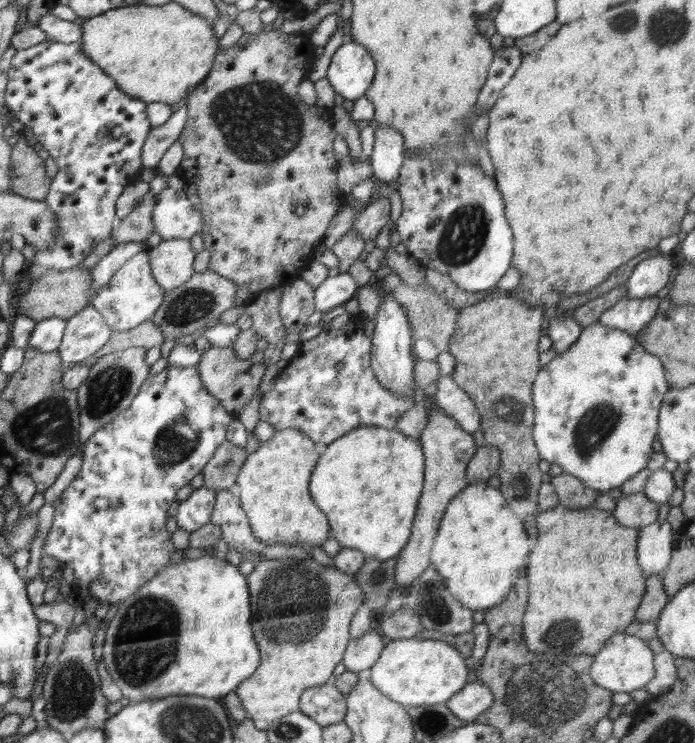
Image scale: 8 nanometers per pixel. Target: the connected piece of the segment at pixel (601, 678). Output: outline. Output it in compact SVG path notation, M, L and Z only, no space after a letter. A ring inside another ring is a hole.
M620 633L611 636L602 647L602 650L595 654L592 661L589 675L598 686L607 688L615 692L632 692L645 686L654 678L655 666L653 663L654 653L648 647L648 642L630 636L626 633Z

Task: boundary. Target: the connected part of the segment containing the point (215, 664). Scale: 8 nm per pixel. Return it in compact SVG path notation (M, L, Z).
M209 554L196 559L186 559L179 563L168 564L158 574L154 575L146 584L123 600L116 614L111 619L105 635L103 650L103 664L118 684L124 698L128 698L132 703L139 703L146 700L156 700L162 697L174 696L174 694L198 694L206 698L225 697L226 694L234 692L236 686L254 674L260 664L260 651L254 638L252 638L252 628L250 628L251 606L250 593L247 578L238 571L238 566L228 563L225 558L213 557Z

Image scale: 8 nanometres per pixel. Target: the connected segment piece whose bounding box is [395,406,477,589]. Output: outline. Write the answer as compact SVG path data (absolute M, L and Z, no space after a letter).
M440 407L428 409L427 425L418 438L425 456L424 484L422 498L418 502L418 512L411 528L410 542L396 556L395 584L405 589L417 576L431 565L430 548L434 544L436 532L440 528L440 521L449 502L461 490L469 485L465 470L469 460L477 451L473 433L466 432L451 416Z

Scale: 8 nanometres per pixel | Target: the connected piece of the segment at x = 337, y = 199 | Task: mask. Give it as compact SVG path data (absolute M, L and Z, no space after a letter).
M281 30L244 34L236 44L230 48L219 49L213 62L209 75L198 84L196 88L187 94L183 100L186 107L188 120L180 132L178 142L182 143L183 157L174 172L185 183L198 186L198 196L201 200L202 238L205 250L210 254L208 270L218 276L222 276L238 287L237 306L252 302L260 292L274 286L285 286L288 282L300 278L307 267L314 260L314 250L320 246L330 221L336 213L346 204L345 194L338 189L338 161L333 151L333 142L338 135L334 131L333 111L326 107L317 107L302 102L298 94L298 87L302 81L308 78L308 74L315 62L314 50L316 46L311 44L309 35L302 33L285 34Z

